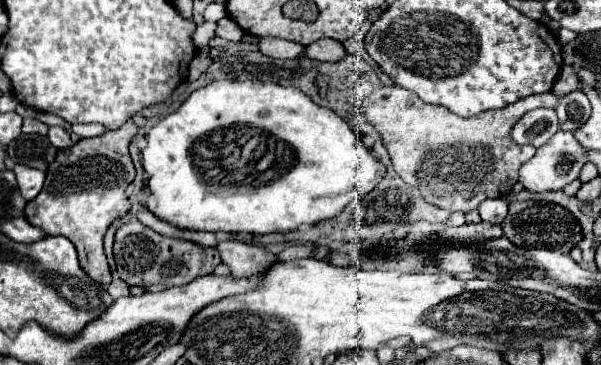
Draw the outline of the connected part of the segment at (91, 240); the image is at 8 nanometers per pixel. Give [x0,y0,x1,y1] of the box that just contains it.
[26,119,136,285]

